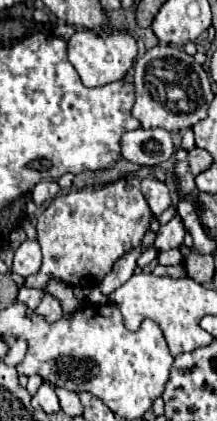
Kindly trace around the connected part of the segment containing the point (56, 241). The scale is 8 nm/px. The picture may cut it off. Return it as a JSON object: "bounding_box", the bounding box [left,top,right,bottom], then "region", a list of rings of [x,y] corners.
{"bounding_box":[25,177,153,289],"region":[[[135,177],[103,187],[72,188],[65,195],[57,195],[37,219],[37,241],[43,251],[43,265],[35,275],[25,277],[25,287],[47,289],[51,277],[69,287],[95,287],[119,257],[139,245],[151,219],[153,213]]]}

